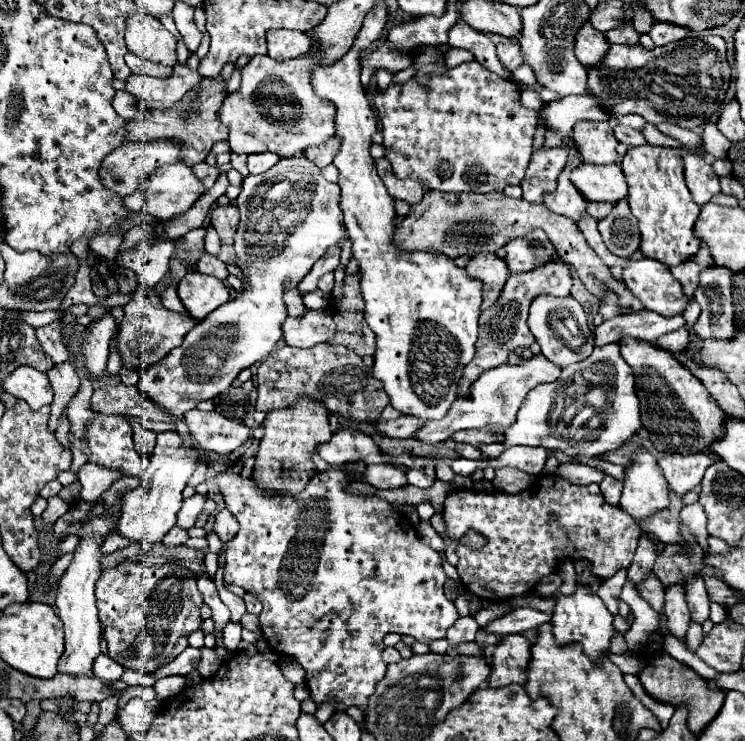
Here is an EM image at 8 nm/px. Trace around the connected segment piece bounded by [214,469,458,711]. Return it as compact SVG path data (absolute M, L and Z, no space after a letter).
M330 469L328 473L318 473L308 483L304 493L300 493L296 497L264 493L264 491L258 489L258 485L256 485L256 481L252 477L242 477L240 473L234 473L234 471L218 473L214 477L214 481L222 489L226 509L234 515L234 519L240 525L238 535L232 541L228 541L226 551L224 551L224 557L226 557L224 581L232 583L232 585L238 585L244 591L248 591L248 593L252 593L252 595L256 595L260 599L264 609L258 615L258 619L260 619L260 629L262 629L262 635L264 635L268 647L272 651L276 651L276 653L282 653L282 655L288 655L288 657L296 659L302 665L302 669L306 671L306 685L308 685L308 689L312 693L312 701L318 707L322 703L326 703L326 701L334 701L334 703L338 703L338 705L334 705L334 711L346 711L348 707L358 707L358 709L366 711L368 709L368 699L376 691L376 683L386 673L386 663L382 661L382 649L384 649L382 639L384 639L384 635L388 635L388 633L412 635L416 641L430 643L434 639L444 639L446 631L458 619L458 611L456 611L454 603L444 595L444 589L442 589L444 581L446 581L446 575L442 571L440 553L434 551L430 545L422 543L422 539L418 537L416 527L406 519L406 515L396 513L390 503L386 503L386 501L382 501L378 497L362 497L362 495L346 493L344 487L350 483L350 479L348 479L348 475L344 471Z

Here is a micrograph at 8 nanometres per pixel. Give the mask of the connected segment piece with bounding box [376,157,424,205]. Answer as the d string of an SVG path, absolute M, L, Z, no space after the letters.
M382 157L382 159L376 159L376 169L378 169L378 175L380 179L384 181L388 193L394 197L394 199L404 199L408 201L410 205L418 203L424 195L424 187L412 179L398 179L394 173L392 173L392 167L390 163Z

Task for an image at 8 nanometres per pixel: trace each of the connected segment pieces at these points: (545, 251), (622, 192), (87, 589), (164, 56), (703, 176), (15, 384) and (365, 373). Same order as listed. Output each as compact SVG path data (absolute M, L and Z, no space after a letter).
M540 229L532 231L530 235L508 241L504 249L506 249L504 261L510 273L526 273L556 259L552 243Z
M582 163L572 171L570 181L588 201L616 203L628 195L626 177L620 165L588 165Z
M100 535L84 537L76 547L74 561L70 563L58 585L56 607L58 607L58 617L64 621L64 633L66 633L66 651L58 661L58 671L64 675L92 677L92 663L100 655L100 619L96 609L94 585L100 577L102 541L104 539Z
M138 13L126 21L126 47L152 63L170 67L178 63L176 37L148 13Z
M686 151L686 153L682 153L682 161L684 161L686 185L692 193L692 199L698 205L708 203L712 199L712 195L720 193L720 179L712 171L712 165L706 163L704 157Z
M20 367L16 373L12 373L4 381L4 391L14 395L16 399L22 399L30 405L30 409L40 409L44 405L52 403L54 391L46 377L46 373L40 373L32 367Z
M320 343L310 349L296 349L296 347L280 347L274 353L270 353L262 365L258 367L256 373L256 383L258 383L258 401L256 409L258 411L272 411L272 409L282 409L282 407L292 407L298 397L312 397L320 401L328 413L336 413L342 419L350 421L376 421L380 419L382 409L390 403L388 395L384 395L384 389L380 381L372 377L372 369L364 365L364 361L348 347L344 345L330 345L330 343Z

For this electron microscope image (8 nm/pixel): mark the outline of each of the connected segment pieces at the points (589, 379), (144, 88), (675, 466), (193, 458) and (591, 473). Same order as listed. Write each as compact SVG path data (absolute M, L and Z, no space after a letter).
M618 343L594 349L594 353L584 363L574 363L566 367L554 383L544 383L534 387L518 411L518 419L504 433L506 447L530 445L544 447L546 451L562 451L566 455L588 455L596 457L608 451L614 451L628 443L640 431L640 409L638 397L634 391L634 375L628 363L618 353Z
M176 65L172 77L156 79L148 75L130 75L126 79L126 91L136 95L148 109L174 107L196 83L200 75L188 65Z
M706 453L694 455L666 455L658 459L658 465L676 495L688 493L692 487L700 485L704 471L714 463Z
M176 431L160 433L154 453L150 457L150 467L142 475L142 485L124 495L116 531L132 543L140 543L142 547L146 547L146 551L150 549L150 545L160 543L164 535L176 525L176 513L182 507L182 489L186 487L186 481L192 477L198 459L198 445L186 447L184 439Z
M566 463L556 469L556 475L576 483L576 485L588 485L588 483L598 483L604 479L604 469L592 467L592 465L582 465L582 463Z

